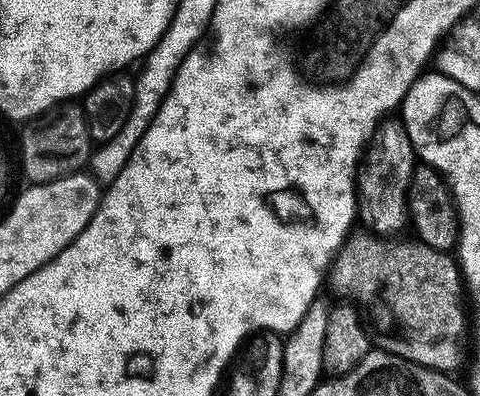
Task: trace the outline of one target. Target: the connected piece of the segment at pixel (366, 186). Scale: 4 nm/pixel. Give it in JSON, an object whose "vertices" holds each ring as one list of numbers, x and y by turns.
{"vertices":[[383,120,375,129,368,140,368,144,364,150,364,160,359,164,356,170,356,201,360,206,360,217,366,221,373,232,379,235,394,235,398,228,408,221,406,212,406,188,410,185,410,180,414,174,414,166,416,164,416,154,412,143,408,139,408,131,402,126,401,120,394,121]]}

